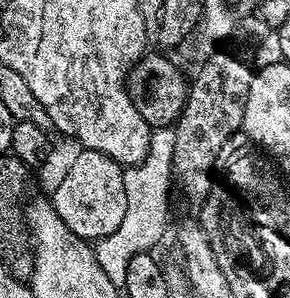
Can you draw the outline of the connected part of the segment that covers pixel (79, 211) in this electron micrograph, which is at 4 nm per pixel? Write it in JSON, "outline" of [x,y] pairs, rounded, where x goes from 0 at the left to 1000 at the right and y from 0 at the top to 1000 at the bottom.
{"outline":[[[272,503],[241,560],[172,654],[172,671],[228,762],[307,815],[366,799],[400,775],[434,718],[424,564],[362,513]]]}

